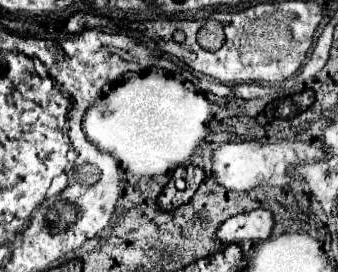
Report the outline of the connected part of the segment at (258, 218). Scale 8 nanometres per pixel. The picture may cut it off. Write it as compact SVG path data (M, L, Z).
M258 208L228 218L216 232L222 242L240 244L242 240L266 240L274 228L274 218L270 210Z

